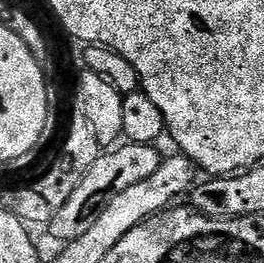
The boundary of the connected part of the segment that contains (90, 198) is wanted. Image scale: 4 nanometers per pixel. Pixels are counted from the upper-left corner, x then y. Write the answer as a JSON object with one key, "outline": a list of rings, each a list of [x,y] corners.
{"outline":[[[122,142],[112,149],[102,153],[98,160],[87,170],[87,175],[79,183],[78,189],[68,198],[67,203],[61,208],[54,210],[53,222],[48,224],[47,231],[50,231],[55,238],[61,239],[62,244],[75,241],[99,221],[99,213],[119,197],[119,193],[124,193],[129,186],[135,185],[138,181],[144,181],[159,169],[163,158],[162,152],[157,152],[158,148],[151,143],[131,143]]]}

